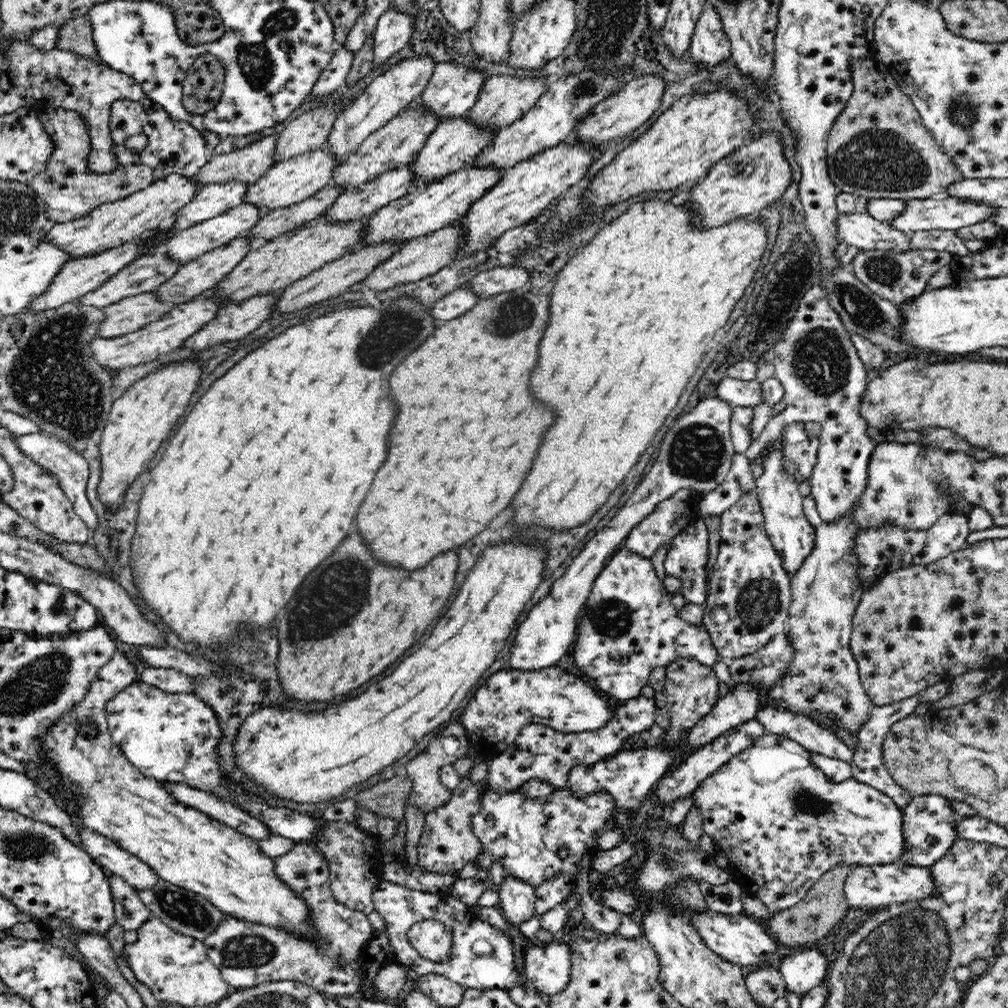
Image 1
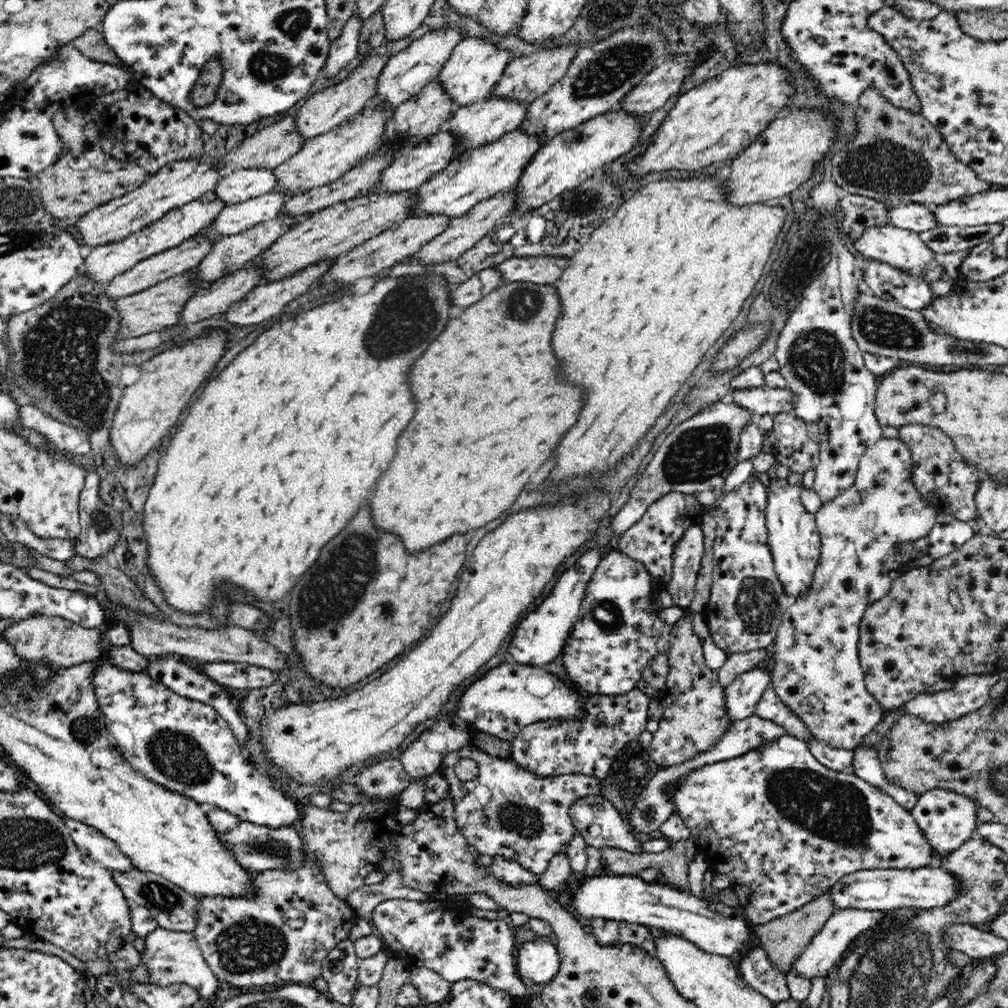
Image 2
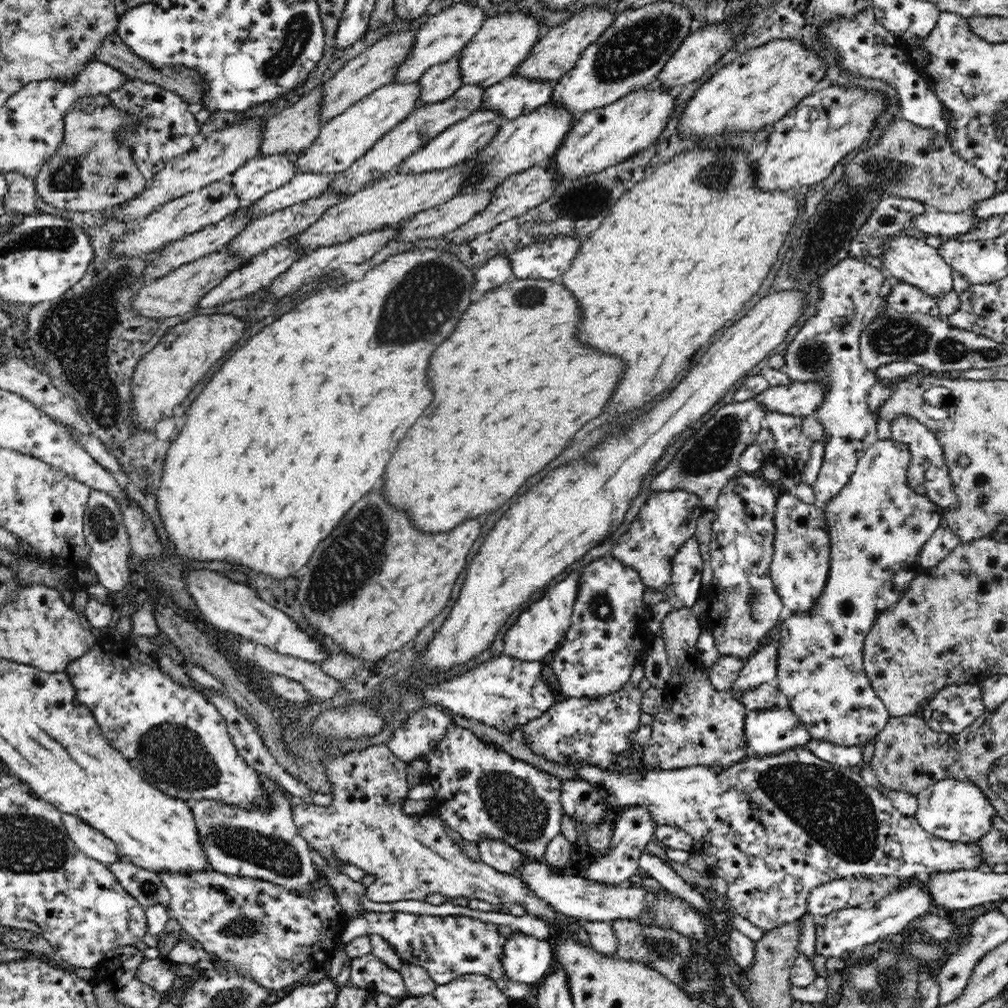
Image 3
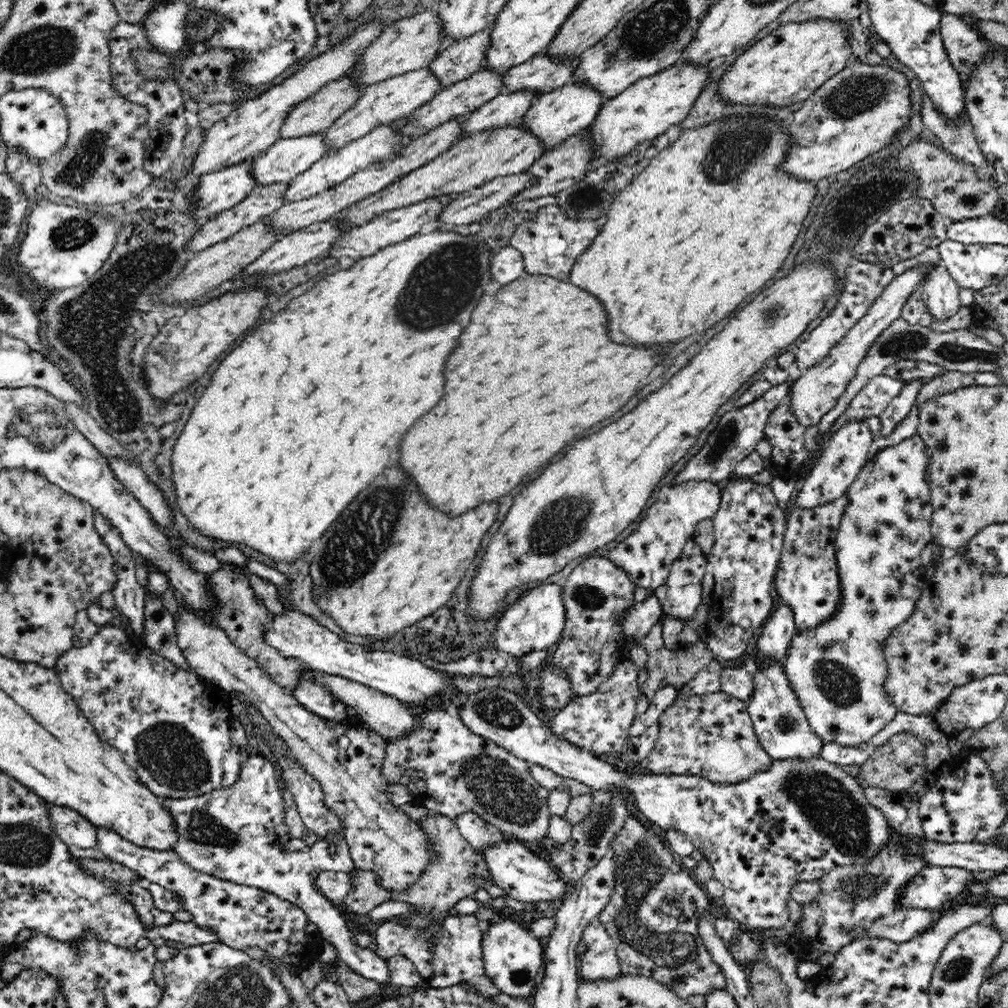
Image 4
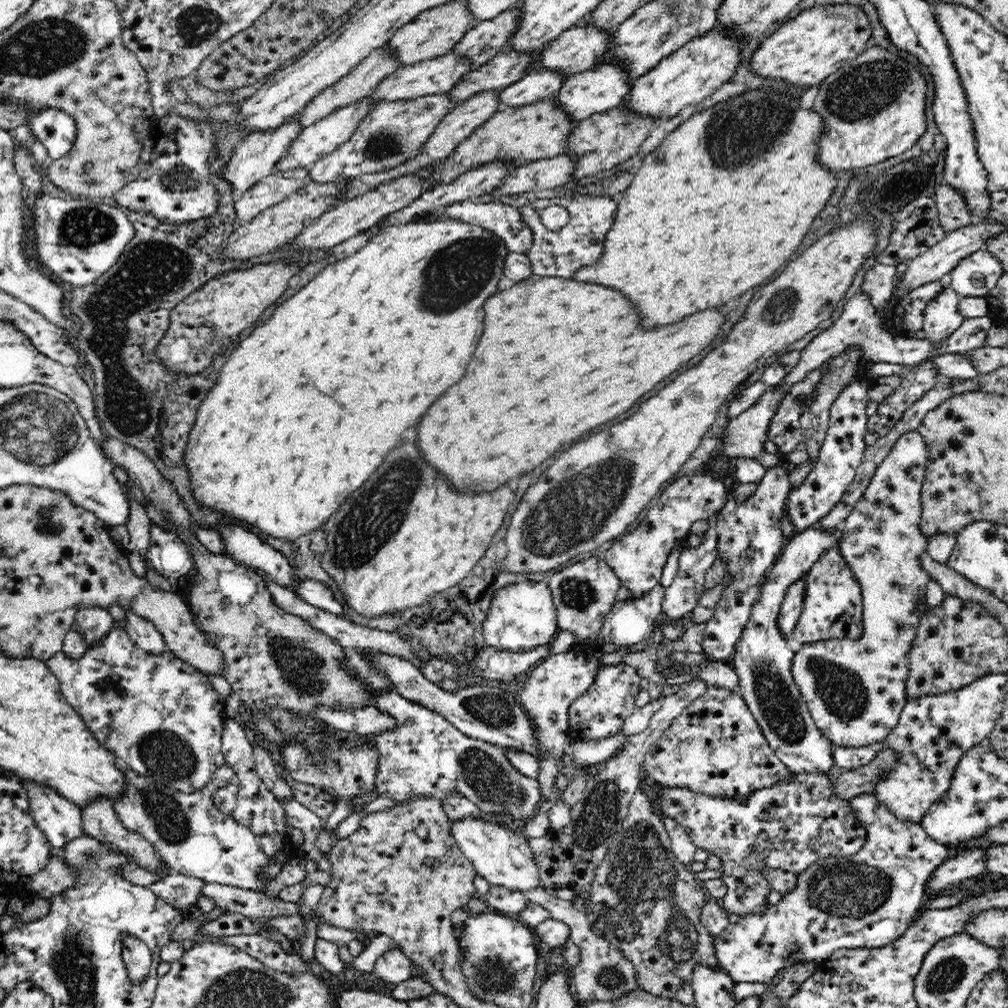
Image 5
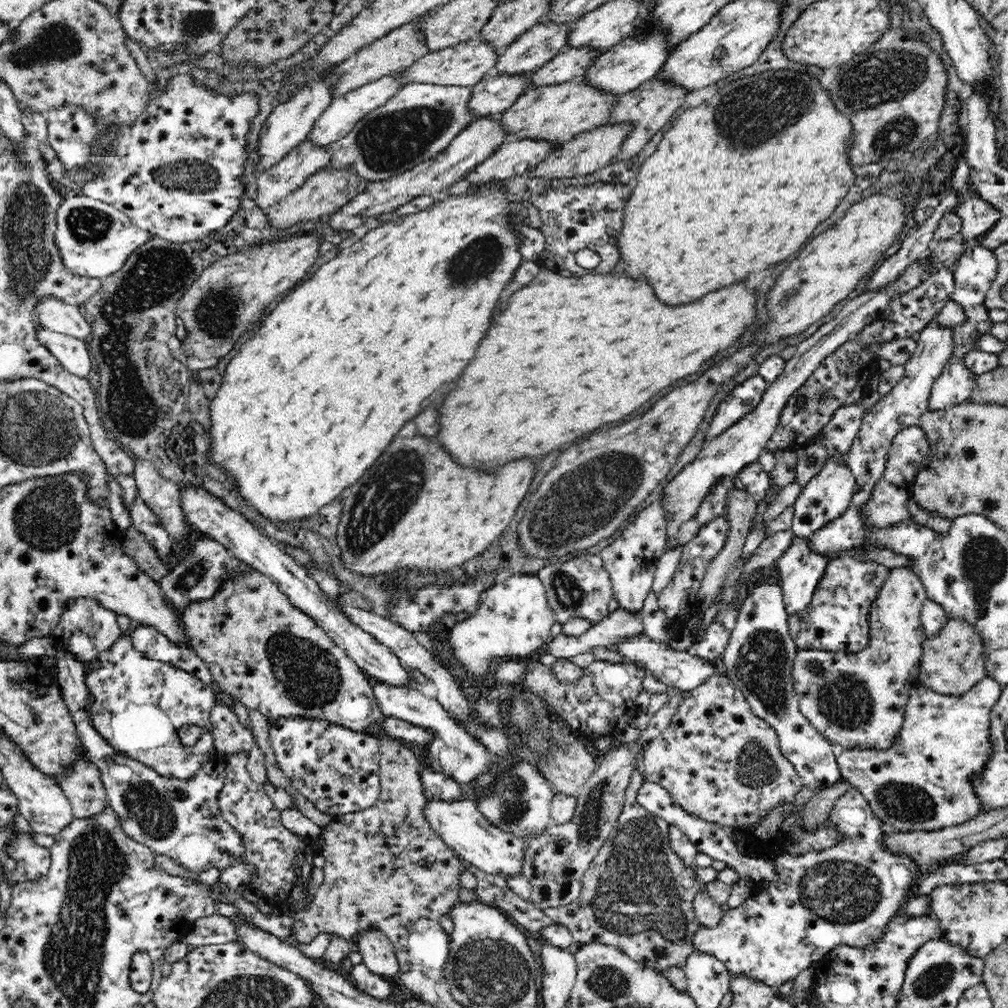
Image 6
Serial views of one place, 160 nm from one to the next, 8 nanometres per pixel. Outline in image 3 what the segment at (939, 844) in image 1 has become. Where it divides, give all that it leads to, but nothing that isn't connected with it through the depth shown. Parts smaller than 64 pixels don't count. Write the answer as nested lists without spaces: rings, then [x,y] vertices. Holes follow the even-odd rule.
[[[944,778],[936,780],[917,795],[918,810],[915,817],[920,826],[942,840],[950,842],[978,841],[989,832],[992,816],[996,814],[990,800],[968,779]]]

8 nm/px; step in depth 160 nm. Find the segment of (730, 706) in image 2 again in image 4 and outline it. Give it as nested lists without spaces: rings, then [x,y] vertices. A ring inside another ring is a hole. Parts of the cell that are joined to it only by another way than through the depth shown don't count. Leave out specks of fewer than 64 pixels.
[[[786,604],[775,608],[772,618],[764,623],[762,635],[757,639],[755,656],[758,660],[784,660],[790,641],[797,634],[797,626],[791,608]]]

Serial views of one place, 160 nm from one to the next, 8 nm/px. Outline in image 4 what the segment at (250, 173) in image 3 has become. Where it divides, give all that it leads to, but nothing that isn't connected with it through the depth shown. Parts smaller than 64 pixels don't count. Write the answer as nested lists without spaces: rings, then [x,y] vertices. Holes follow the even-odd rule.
[[[321,131],[298,138],[280,138],[253,162],[254,179],[260,186],[290,183],[298,174],[330,153]]]

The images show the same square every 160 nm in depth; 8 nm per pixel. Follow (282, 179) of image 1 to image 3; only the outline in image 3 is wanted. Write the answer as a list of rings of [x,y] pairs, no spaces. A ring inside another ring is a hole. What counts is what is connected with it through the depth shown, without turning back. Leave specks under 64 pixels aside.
[[[418,80],[390,82],[374,90],[354,106],[348,107],[343,114],[322,124],[320,134],[313,140],[312,146],[297,158],[296,173],[326,172],[328,175],[336,175],[347,170],[366,154],[383,134],[390,132],[418,107],[418,98],[422,98],[421,83]]]

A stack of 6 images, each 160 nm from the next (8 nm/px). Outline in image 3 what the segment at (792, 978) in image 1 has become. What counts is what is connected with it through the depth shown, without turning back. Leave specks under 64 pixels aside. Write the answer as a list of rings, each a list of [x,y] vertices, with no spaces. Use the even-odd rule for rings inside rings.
[[[910,876],[902,879],[898,887],[890,890],[880,902],[876,902],[866,909],[862,907],[845,908],[835,910],[826,916],[813,915],[816,929],[815,952],[822,954],[824,958],[840,958],[846,950],[852,952],[856,948],[862,948],[866,944],[874,944],[884,938],[893,938],[906,927],[906,922],[924,915],[932,904],[932,895],[928,886],[925,886],[921,876]],[[893,934],[893,935],[892,935]]]

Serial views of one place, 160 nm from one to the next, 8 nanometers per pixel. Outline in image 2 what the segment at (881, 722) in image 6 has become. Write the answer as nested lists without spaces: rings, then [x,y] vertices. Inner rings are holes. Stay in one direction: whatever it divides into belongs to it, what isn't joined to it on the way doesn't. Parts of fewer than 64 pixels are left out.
[[[882,437],[878,442],[869,446],[866,452],[862,454],[859,460],[858,472],[855,474],[854,484],[852,484],[850,488],[846,488],[846,490],[840,492],[840,494],[838,494],[836,498],[832,498],[830,502],[824,502],[822,506],[819,507],[815,515],[815,522],[822,538],[822,548],[820,558],[818,558],[818,566],[814,571],[814,582],[810,584],[810,590],[808,590],[806,594],[802,594],[801,597],[796,597],[793,603],[785,609],[782,622],[780,622],[777,628],[776,637],[778,637],[778,642],[772,644],[771,647],[771,655],[776,656],[776,658],[771,659],[772,672],[774,672],[774,674],[772,674],[771,687],[775,690],[778,697],[780,697],[780,700],[806,723],[806,728],[810,729],[814,739],[822,741],[834,748],[846,750],[856,748],[861,744],[862,738],[866,736],[866,734],[870,734],[870,732],[874,730],[874,726],[876,726],[886,714],[886,710],[867,691],[865,685],[864,671],[860,666],[859,660],[860,624],[868,605],[880,601],[882,597],[888,596],[888,594],[890,594],[890,588],[894,586],[894,578],[902,576],[904,572],[902,568],[902,554],[898,553],[898,550],[902,550],[902,546],[906,546],[906,542],[916,542],[920,540],[920,538],[927,536],[930,530],[936,525],[938,510],[916,492],[916,486],[912,484],[912,479],[910,479],[910,476],[912,476],[911,468],[912,455],[910,447],[898,437],[894,439]]]

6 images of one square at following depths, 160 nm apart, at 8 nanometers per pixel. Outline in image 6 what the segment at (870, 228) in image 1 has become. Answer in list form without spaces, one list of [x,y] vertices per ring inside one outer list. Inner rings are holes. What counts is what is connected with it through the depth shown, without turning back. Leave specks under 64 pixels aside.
[[[930,321],[925,329],[920,331],[920,338],[912,358],[904,365],[902,376],[898,378],[898,384],[864,414],[860,430],[856,439],[846,455],[840,454],[835,460],[838,465],[850,467],[854,473],[855,494],[851,498],[854,506],[860,507],[869,500],[877,480],[882,476],[886,468],[887,452],[892,444],[893,438],[900,429],[910,425],[918,425],[920,417],[928,409],[931,388],[942,368],[950,360],[952,355],[952,327],[942,327],[938,321]]]

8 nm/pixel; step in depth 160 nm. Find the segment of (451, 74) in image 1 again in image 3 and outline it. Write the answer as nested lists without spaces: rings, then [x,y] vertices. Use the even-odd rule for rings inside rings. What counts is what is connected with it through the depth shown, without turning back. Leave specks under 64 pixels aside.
[[[502,12],[488,17],[473,40],[461,51],[462,84],[477,83],[486,89],[515,73],[538,43],[540,20],[527,12]]]

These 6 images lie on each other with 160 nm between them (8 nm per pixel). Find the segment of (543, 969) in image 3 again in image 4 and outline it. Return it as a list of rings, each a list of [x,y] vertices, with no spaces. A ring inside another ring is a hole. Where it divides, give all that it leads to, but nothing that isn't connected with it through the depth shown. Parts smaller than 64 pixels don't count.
[[[502,913],[486,932],[482,932],[482,962],[486,976],[490,977],[499,993],[526,999],[537,987],[536,976],[544,964],[544,947],[543,940]]]

